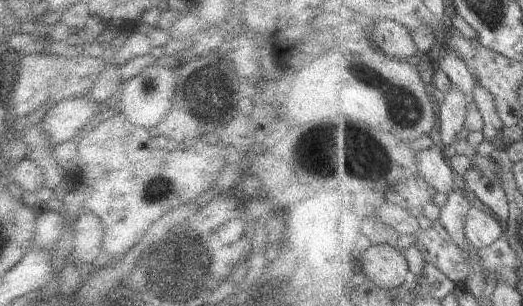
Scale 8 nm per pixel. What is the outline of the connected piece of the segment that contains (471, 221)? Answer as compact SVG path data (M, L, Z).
M478 206L472 207L465 224L465 235L474 248L493 245L497 240L506 237L507 233L507 224L501 219L492 216L492 213L486 214Z

